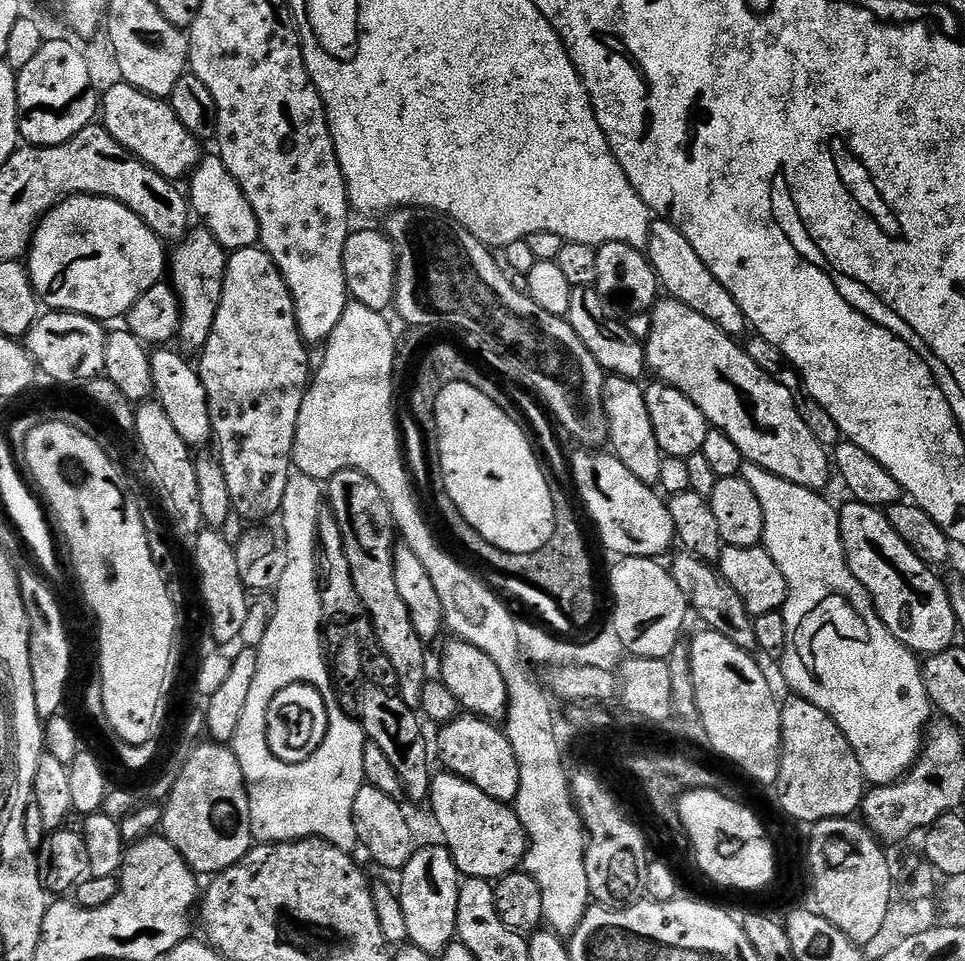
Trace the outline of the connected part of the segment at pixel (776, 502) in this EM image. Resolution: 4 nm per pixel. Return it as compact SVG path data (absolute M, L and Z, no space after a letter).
M745 463L742 475L746 482L750 482L750 490L758 494L758 502L762 502L762 547L774 562L778 562L778 570L782 570L782 578L786 578L788 587L788 597L782 609L786 622L786 646L782 657L784 680L795 695L830 714L858 754L864 779L869 785L893 784L920 759L926 729L934 712L926 694L921 661L917 653L890 634L876 612L872 595L858 578L854 578L844 556L840 513L835 507L832 509L827 495L778 478L757 464Z

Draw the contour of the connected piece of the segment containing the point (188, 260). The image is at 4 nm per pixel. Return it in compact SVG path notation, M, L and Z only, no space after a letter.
M200 226L195 232L196 229L177 245L174 260L172 262L171 259L170 262L170 283L179 294L181 302L179 341L200 350L210 338L210 330L214 330L214 318L218 314L218 302L222 298L229 253L207 227Z

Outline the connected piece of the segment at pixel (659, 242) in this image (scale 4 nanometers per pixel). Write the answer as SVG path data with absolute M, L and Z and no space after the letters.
M653 219L646 245L646 255L648 261L652 263L653 270L656 271L659 287L663 291L665 288L668 291L665 293L671 299L690 306L690 310L698 310L702 318L713 318L720 308L720 300L729 299L726 286L722 286L722 282L714 278L706 262L702 262L702 258L694 254L694 246L690 246L686 234L682 234L682 230L678 230L678 226L674 226L669 220Z

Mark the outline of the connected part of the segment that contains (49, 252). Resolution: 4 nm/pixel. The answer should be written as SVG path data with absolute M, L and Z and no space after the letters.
M67 196L59 204L49 207L44 219L36 227L36 232L32 236L32 247L26 257L26 267L29 276L32 278L32 285L37 296L42 298L43 303L49 309L57 312L76 312L79 316L89 316L91 320L109 322L108 320L116 320L119 316L120 319L127 317L128 311L134 306L134 302L138 302L138 298L142 294L146 294L146 290L150 290L150 286L161 283L165 279L166 258L164 262L164 248L166 248L165 241L161 240L155 232L152 232L150 226L146 226L146 222L142 222L142 218L138 214L134 214L134 210L130 210L122 202L112 200L108 196Z

